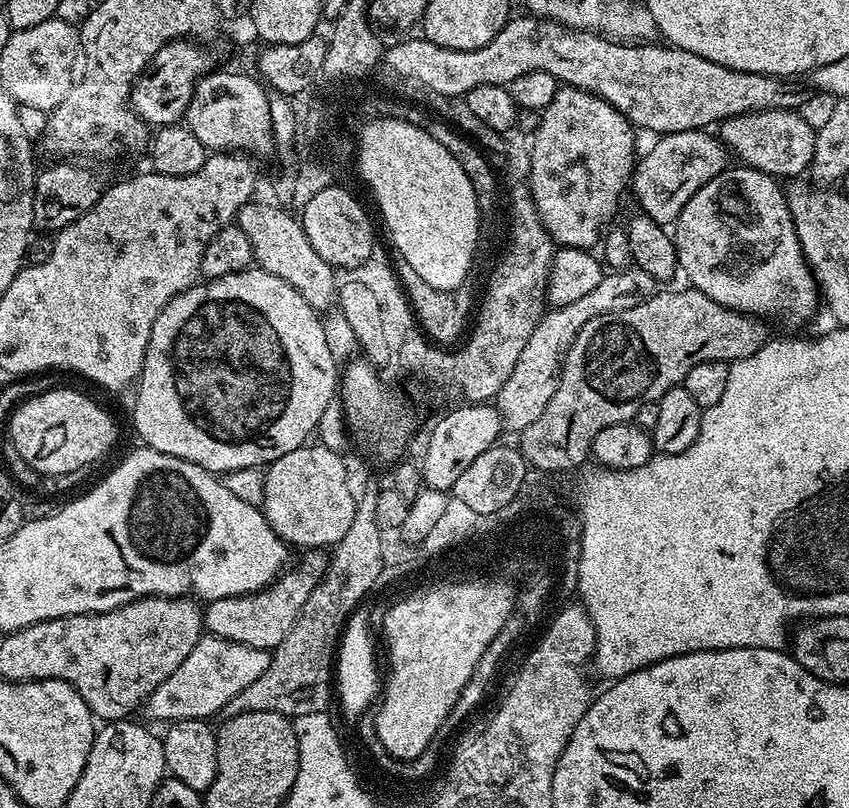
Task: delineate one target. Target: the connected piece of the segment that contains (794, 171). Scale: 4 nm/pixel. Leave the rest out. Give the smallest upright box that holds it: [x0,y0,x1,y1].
[718,109,816,178]

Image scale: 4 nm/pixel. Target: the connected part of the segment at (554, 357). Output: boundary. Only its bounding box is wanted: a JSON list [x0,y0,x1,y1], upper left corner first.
[494,266,658,433]

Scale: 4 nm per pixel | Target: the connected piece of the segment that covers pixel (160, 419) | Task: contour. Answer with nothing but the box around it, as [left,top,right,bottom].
[132,266,338,474]

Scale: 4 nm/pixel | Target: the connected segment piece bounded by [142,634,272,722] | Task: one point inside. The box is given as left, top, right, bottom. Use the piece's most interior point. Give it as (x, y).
(216, 669)

